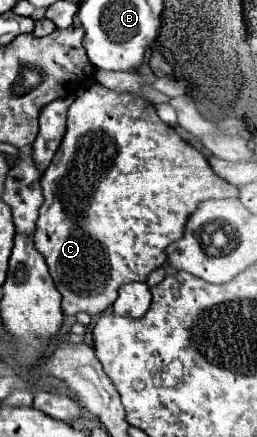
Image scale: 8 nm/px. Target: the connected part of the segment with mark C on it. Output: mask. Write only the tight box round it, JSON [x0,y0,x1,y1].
[34,83,238,315]

